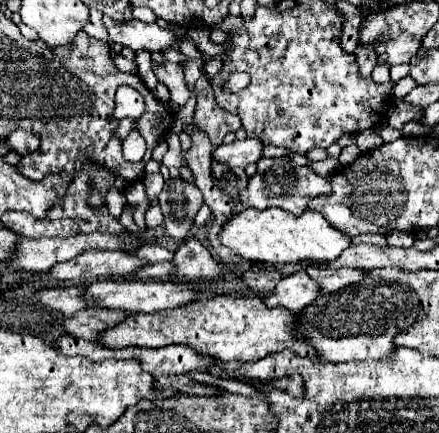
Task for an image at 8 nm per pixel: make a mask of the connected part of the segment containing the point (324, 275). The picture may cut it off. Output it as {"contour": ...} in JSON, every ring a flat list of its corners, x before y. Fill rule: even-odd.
{"contour":[[308,268,308,276,320,286,320,292,338,292,348,284,356,284,364,278,364,270,354,268]]}

